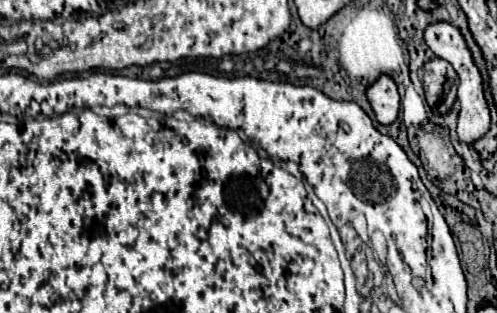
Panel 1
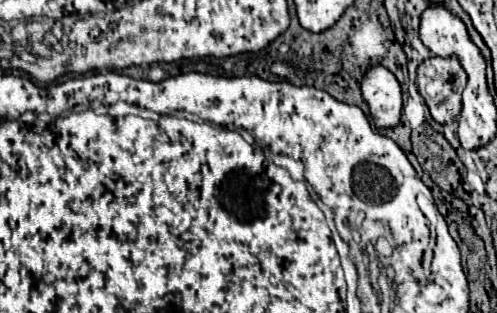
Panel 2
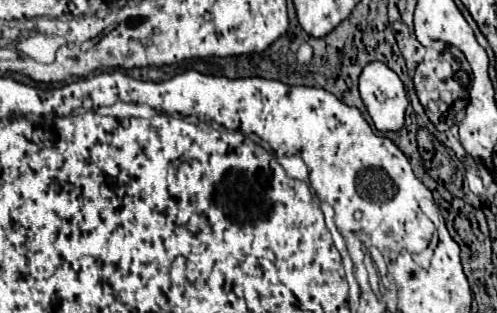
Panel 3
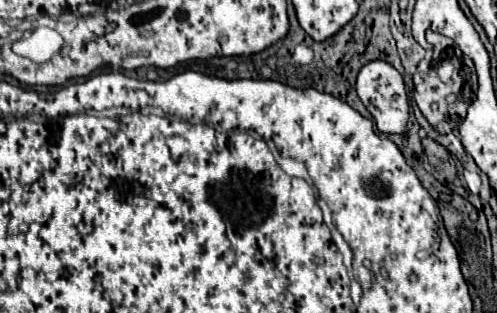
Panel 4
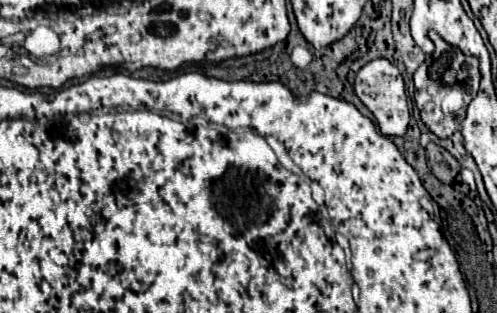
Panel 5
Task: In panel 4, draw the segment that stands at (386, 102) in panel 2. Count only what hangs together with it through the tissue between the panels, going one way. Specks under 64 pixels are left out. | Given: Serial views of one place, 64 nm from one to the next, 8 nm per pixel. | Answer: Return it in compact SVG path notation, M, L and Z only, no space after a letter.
M382 60L368 62L366 66L362 66L362 70L358 74L356 90L358 90L362 104L372 114L372 120L374 120L378 132L382 132L382 134L402 134L404 132L406 122L408 122L410 104L408 104L404 80L394 66L390 66L388 62L382 62Z

